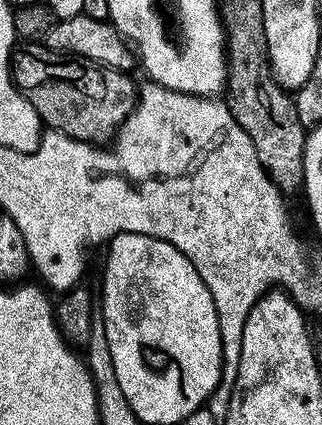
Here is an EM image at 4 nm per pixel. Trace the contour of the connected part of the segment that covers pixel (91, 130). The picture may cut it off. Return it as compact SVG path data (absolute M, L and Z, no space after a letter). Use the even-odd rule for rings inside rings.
M77 62L76 83L72 79L64 76L64 71L57 69L52 74L52 93L44 93L36 104L34 109L40 114L40 122L45 128L61 131L63 135L69 135L72 139L78 139L81 143L90 143L93 145L103 144L103 139L111 140L119 131L124 119L129 115L136 105L136 96L138 94L137 84L132 84L132 79L123 70L99 65L89 65L87 62Z

